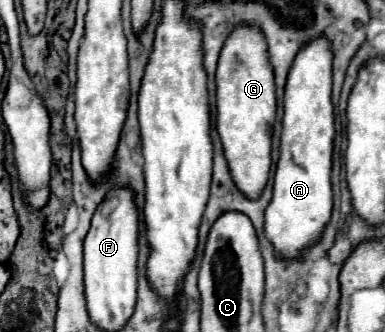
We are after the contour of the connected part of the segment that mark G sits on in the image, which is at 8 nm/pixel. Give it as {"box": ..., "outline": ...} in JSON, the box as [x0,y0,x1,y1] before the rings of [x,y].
{"box":[216,26,276,200],"outline":[[[236,26],[220,54],[216,72],[216,130],[234,186],[248,198],[258,200],[270,176],[272,128],[276,120],[274,72],[268,62],[266,38],[256,26]]]}

